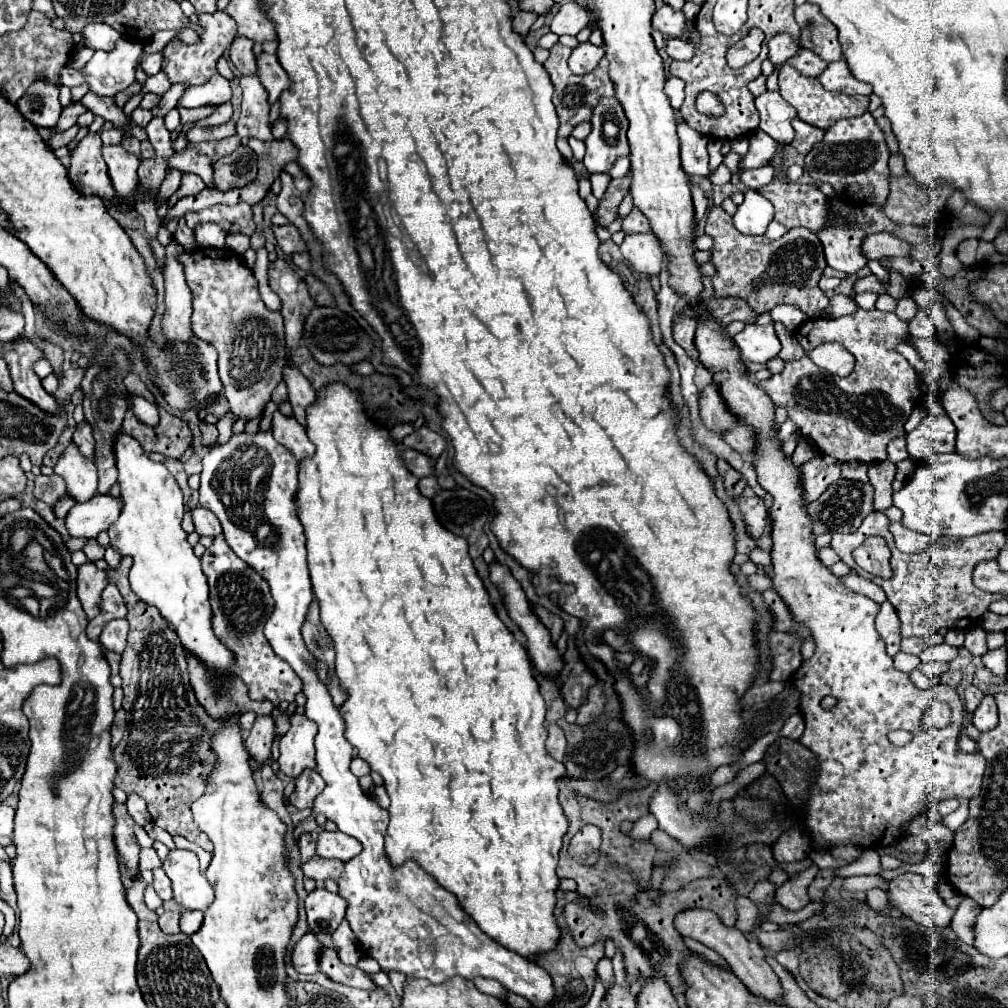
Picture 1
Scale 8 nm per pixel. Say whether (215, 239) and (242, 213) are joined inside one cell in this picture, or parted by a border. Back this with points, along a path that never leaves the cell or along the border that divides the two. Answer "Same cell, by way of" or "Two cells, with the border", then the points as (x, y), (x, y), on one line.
Two cells, with the border (194, 230), (195, 226), (198, 225), (216, 224), (222, 226), (222, 229), (225, 229), (226, 233), (228, 234)

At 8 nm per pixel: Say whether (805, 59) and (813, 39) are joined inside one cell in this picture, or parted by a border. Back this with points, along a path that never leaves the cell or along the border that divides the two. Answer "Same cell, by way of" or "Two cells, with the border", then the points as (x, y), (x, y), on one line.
Two cells, with the border (801, 48), (810, 49), (810, 51), (813, 51), (816, 55), (818, 55), (818, 57), (821, 57), (824, 61), (827, 61), (829, 64)

